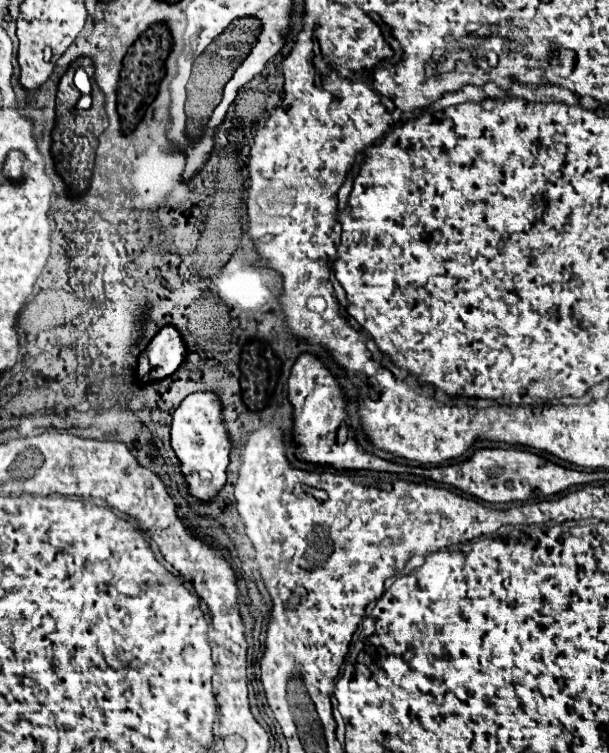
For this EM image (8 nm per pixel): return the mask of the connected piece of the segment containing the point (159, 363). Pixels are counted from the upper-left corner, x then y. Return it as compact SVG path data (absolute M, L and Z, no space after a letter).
M166 324L138 358L138 382L152 382L170 376L180 368L186 356L188 348L184 336L172 324Z

